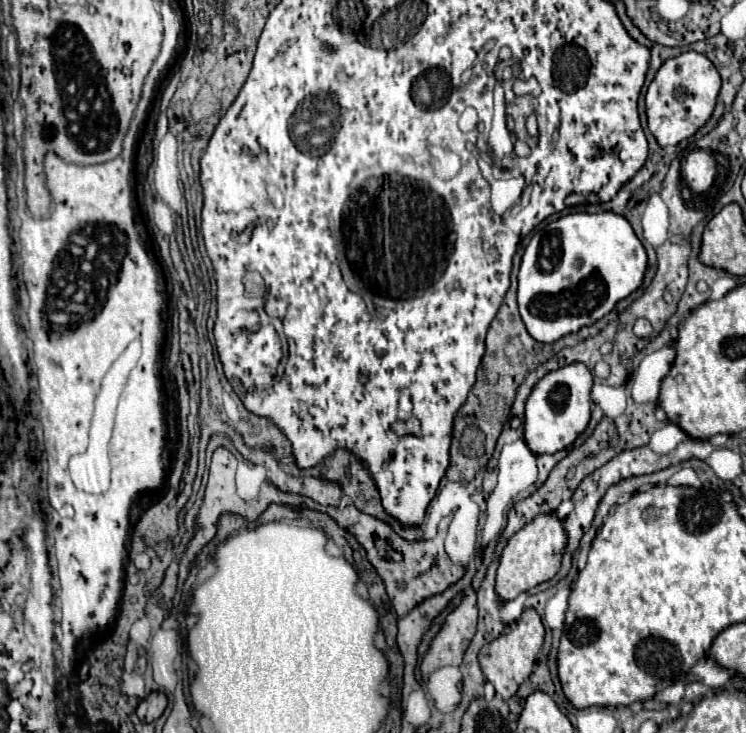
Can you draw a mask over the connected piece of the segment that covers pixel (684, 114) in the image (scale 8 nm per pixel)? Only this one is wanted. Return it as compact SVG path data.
M687 51L681 55L667 59L659 67L655 79L647 89L649 131L653 133L653 137L661 147L679 143L679 127L683 127L683 139L687 139L701 125L705 125L705 121L711 117L715 109L717 93L721 89L721 77L705 55L697 51Z

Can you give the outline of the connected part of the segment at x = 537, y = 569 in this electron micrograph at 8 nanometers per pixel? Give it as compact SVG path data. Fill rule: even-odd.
M539 515L531 523L527 523L521 531L517 531L505 545L499 567L497 567L497 577L495 577L495 591L503 601L515 599L519 593L551 579L561 565L563 549L565 549L567 537L563 531L563 523L555 519L553 515Z

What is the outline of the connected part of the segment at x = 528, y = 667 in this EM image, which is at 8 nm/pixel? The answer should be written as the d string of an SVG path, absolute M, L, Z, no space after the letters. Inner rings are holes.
M529 607L521 613L521 617L511 623L497 639L493 639L491 643L487 643L481 653L479 653L479 663L481 663L481 669L483 669L483 675L487 681L493 683L495 691L503 697L503 699L509 699L517 693L519 685L533 673L533 665L535 665L535 653L541 649L543 645L543 635L545 635L545 629L543 629L543 623L541 623L541 617L539 613Z

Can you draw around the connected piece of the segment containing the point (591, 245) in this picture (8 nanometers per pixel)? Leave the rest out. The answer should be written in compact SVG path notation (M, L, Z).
M613 211L601 213L571 213L551 221L545 231L533 235L525 247L521 269L519 269L519 289L517 303L521 319L529 335L541 343L553 343L573 331L579 331L583 325L591 325L603 315L607 315L615 303L629 293L633 293L645 275L647 253L637 239L633 227L623 215Z

